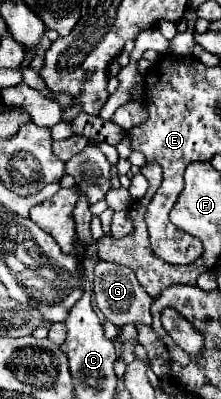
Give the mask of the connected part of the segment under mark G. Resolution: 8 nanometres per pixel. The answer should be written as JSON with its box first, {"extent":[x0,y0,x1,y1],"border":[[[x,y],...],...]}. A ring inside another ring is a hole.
{"extent":[92,260,152,326],"border":[[[102,260],[96,262],[92,284],[94,284],[96,306],[106,316],[106,320],[114,322],[116,326],[124,326],[128,322],[142,322],[142,324],[148,324],[148,326],[152,324],[152,314],[150,314],[152,298],[146,294],[146,290],[138,284],[136,276],[126,266],[102,262]]]}

